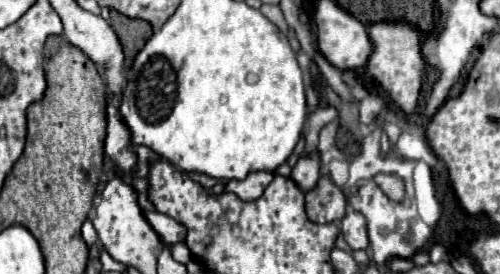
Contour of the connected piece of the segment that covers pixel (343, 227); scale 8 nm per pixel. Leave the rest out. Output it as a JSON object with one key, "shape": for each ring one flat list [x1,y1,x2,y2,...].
{"shape":[[348,212,340,222,340,232,352,250,368,248,368,234,366,234,366,218,360,212]]}

